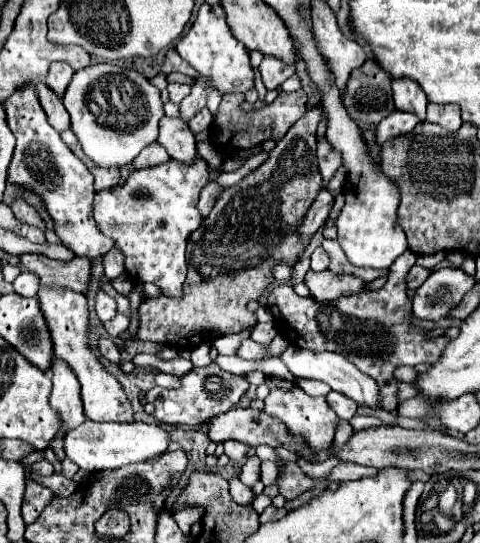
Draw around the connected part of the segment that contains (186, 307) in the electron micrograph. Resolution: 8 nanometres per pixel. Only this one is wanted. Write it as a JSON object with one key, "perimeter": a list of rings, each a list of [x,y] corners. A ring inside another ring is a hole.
{"perimeter":[[[309,110],[301,120],[297,120],[291,130],[277,142],[271,150],[269,160],[243,178],[239,184],[227,188],[211,214],[203,224],[191,234],[187,244],[187,280],[183,286],[183,298],[157,298],[147,300],[139,306],[139,338],[151,342],[163,342],[175,346],[177,350],[193,350],[201,342],[211,344],[215,336],[243,332],[245,328],[255,328],[257,316],[247,310],[249,300],[261,298],[267,286],[273,282],[271,266],[277,260],[295,260],[303,250],[303,242],[297,238],[295,230],[307,208],[321,190],[321,176],[317,170],[315,156],[315,130],[321,120],[321,110]],[[247,286],[263,286],[263,290],[247,290]]]}

